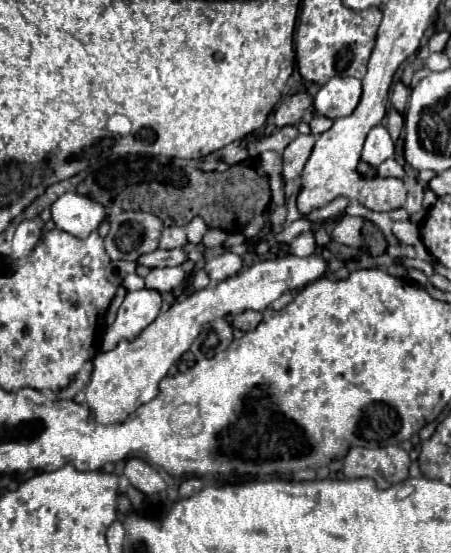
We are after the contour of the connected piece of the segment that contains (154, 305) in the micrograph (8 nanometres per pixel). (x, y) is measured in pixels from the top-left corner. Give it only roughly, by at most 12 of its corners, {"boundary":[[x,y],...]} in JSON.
{"boundary":[[156,290],[126,292],[100,350],[136,338],[162,308]]}

